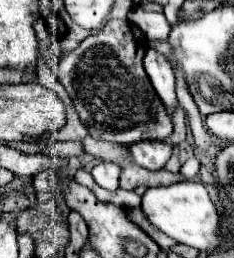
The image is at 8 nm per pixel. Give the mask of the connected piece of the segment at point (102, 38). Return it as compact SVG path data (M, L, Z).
M112 19L100 29L100 33L84 39L76 51L62 57L60 63L56 65L56 69L54 69L56 79L68 91L68 95L74 101L74 107L80 115L82 125L86 125L88 133L94 139L102 139L102 141L110 141L110 143L136 143L142 139L160 141L172 133L170 113L164 107L164 103L160 101L160 97L156 95L156 91L142 67L146 47L148 47L148 41L146 41L144 33L140 31L140 27L136 27L130 21Z

